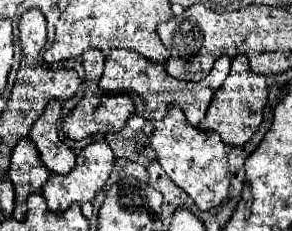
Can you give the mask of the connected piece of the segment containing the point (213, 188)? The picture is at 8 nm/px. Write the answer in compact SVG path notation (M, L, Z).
M169 106L165 118L149 136L151 148L157 152L157 162L169 174L169 178L183 188L201 210L211 210L223 202L229 188L229 146L213 132L203 132L191 126L177 106Z

